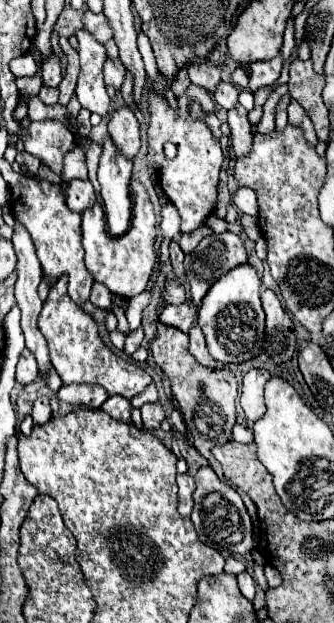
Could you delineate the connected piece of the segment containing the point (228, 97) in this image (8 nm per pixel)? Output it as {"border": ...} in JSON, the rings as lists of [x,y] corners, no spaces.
{"border":[[[221,81],[219,85],[217,85],[217,89],[215,89],[215,101],[223,107],[223,109],[231,109],[231,107],[235,107],[237,105],[237,97],[239,97],[239,91],[237,91],[237,87],[231,83],[231,81]]]}

